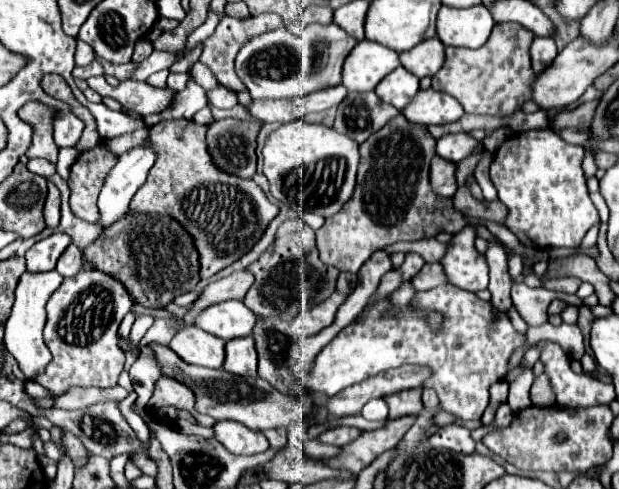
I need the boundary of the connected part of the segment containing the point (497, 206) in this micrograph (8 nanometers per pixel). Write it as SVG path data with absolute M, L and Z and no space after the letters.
M463 185L461 189L457 189L455 197L455 207L465 213L469 219L475 219L475 223L483 221L483 219L491 219L495 223L503 223L505 215L507 215L507 207L495 199L495 201L485 201L485 199L475 199L471 195L471 191L467 189L467 185Z

